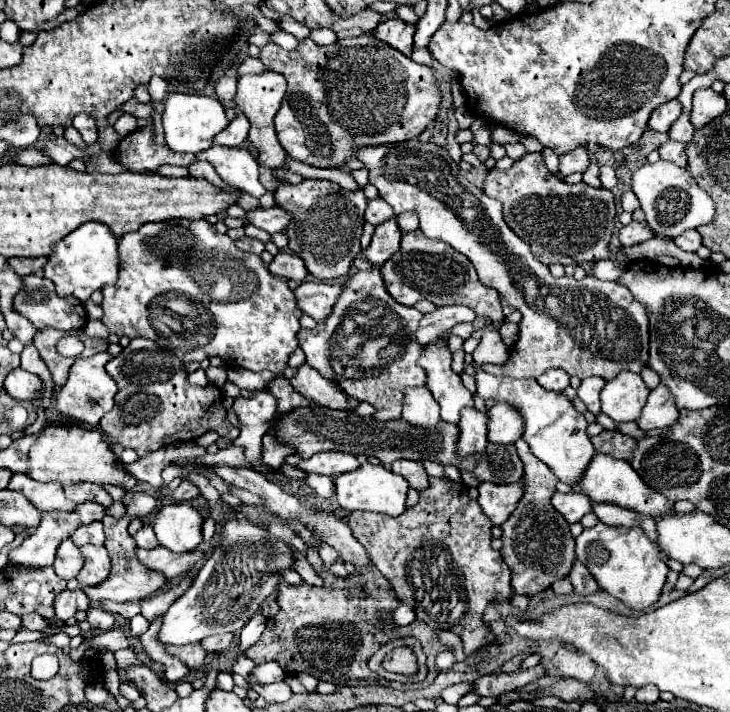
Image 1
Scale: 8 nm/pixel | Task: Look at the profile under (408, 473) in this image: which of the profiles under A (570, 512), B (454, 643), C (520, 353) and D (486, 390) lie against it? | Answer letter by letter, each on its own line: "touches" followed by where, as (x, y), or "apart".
A: apart
B: apart
C: apart
D: apart

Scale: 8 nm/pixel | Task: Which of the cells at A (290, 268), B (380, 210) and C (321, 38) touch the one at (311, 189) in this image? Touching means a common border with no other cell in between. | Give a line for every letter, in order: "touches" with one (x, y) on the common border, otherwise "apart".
A: touches (301, 258)
B: touches (364, 210)
C: apart

